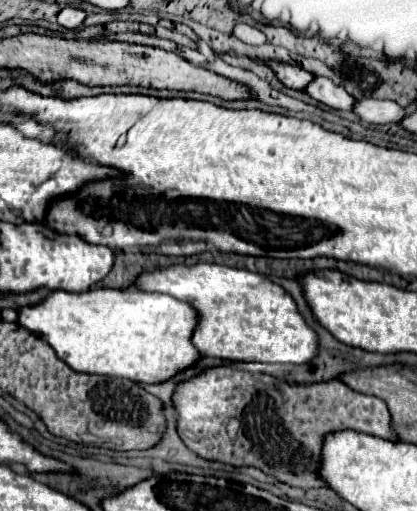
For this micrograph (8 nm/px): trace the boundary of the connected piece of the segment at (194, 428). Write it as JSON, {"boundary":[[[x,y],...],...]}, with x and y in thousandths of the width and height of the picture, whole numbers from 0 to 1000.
{"boundary":[[[513,718],[456,746],[427,753],[417,769],[417,793],[427,804],[427,851],[432,859],[489,898],[528,902],[556,914],[614,914],[638,930],[652,930],[662,941],[686,945],[695,953],[719,957],[753,957],[782,953],[777,937],[767,933],[767,902],[772,902],[772,867],[787,847],[806,843],[859,843],[878,851],[902,851],[911,859],[954,863],[950,847],[940,843],[940,820],[930,796],[916,781],[868,773],[839,761],[815,742],[782,746],[782,750],[681,750],[667,742],[662,765],[662,738],[633,730],[595,730],[571,726],[561,718]]]}

